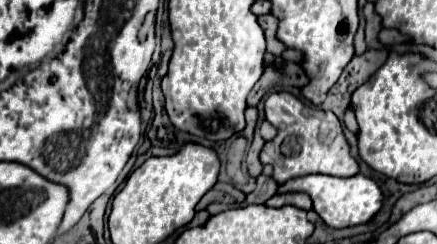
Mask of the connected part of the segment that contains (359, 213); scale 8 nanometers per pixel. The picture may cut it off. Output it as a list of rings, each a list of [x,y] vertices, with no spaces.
[[[325,174],[303,176],[303,178],[285,182],[283,186],[279,186],[279,192],[307,192],[313,200],[313,210],[331,228],[347,228],[347,226],[365,224],[383,206],[381,188],[375,184],[375,180],[371,180],[363,174],[355,174],[351,178],[337,178],[337,176],[325,176]]]

